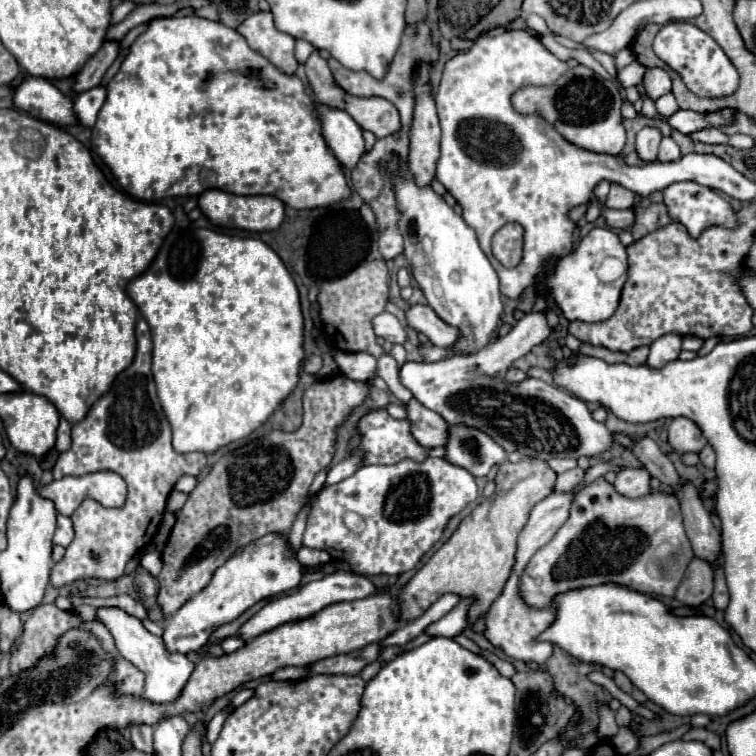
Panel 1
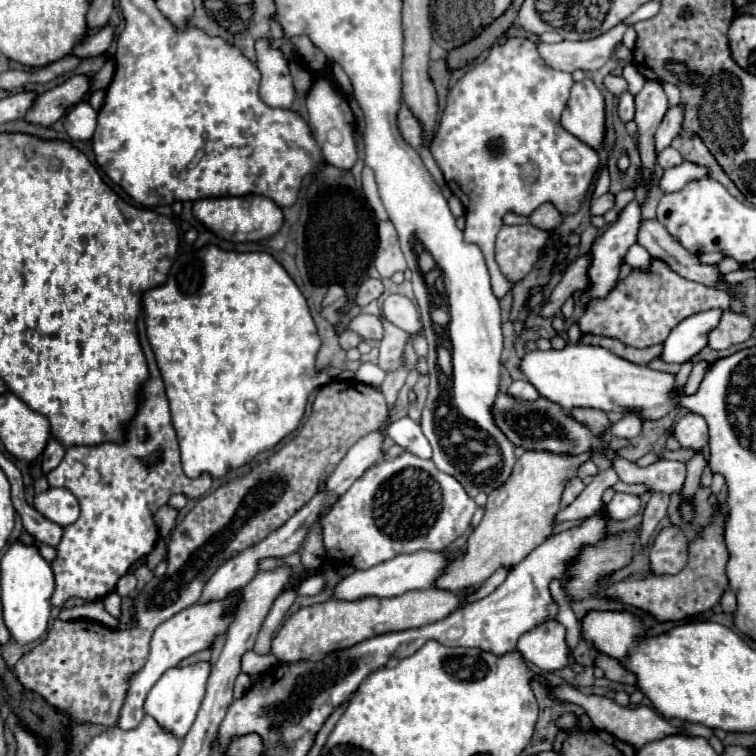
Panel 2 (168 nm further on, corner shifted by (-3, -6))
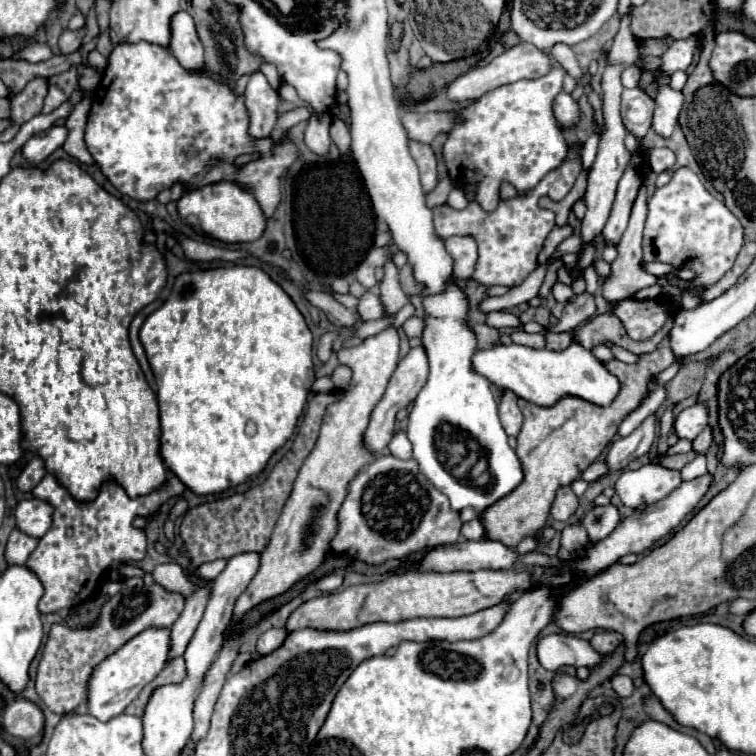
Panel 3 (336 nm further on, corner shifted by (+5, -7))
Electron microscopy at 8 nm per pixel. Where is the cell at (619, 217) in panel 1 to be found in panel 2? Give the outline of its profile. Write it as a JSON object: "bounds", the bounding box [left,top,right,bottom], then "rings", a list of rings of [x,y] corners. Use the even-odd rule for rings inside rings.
{"bounds":[637,219,737,295],"rings":[[[657,219],[641,221],[637,241],[649,251],[649,255],[665,261],[681,277],[703,283],[707,287],[725,289],[729,295],[737,293],[737,283],[723,281],[725,273],[721,273],[717,265],[703,263],[699,255],[691,255],[691,251],[687,251],[681,243],[675,243],[675,239],[671,239],[667,229]]]}

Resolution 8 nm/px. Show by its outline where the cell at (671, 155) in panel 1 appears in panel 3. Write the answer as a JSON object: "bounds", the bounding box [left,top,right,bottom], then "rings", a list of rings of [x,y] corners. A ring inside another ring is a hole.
{"bounds":[651,148,675,172],"rings":[[[653,148],[651,150],[651,170],[653,172],[669,172],[675,164],[675,152],[669,148]]]}

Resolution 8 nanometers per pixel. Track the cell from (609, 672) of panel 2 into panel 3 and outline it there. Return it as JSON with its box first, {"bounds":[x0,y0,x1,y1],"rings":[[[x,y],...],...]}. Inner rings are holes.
{"bounds":[591,632,623,656],"rings":[[[597,632],[591,638],[591,646],[605,656],[609,656],[621,642],[623,642],[623,636],[619,632]]]}

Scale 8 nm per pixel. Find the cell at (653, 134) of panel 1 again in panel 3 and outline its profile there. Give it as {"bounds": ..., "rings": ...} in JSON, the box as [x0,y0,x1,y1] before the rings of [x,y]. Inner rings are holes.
{"bounds":[653,84,683,136],"rings":[[[669,84],[659,86],[659,92],[655,96],[655,114],[653,114],[653,130],[661,136],[671,136],[683,106],[683,94],[679,90],[673,90]]]}

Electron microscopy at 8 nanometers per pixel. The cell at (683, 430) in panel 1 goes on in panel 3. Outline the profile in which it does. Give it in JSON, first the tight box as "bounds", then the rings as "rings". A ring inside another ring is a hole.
{"bounds":[675,402,709,440],"rings":[[[697,402],[685,410],[681,410],[681,414],[675,420],[675,434],[679,438],[689,438],[695,440],[697,434],[707,426],[707,418],[709,418],[709,410],[705,404]]]}

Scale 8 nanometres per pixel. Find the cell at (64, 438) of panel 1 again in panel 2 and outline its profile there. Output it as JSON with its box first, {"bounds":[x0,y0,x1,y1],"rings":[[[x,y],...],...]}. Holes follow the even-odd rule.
{"bounds":[43,437,65,473],"rings":[[[51,437],[43,451],[43,471],[49,473],[51,469],[55,469],[61,463],[63,455],[65,455],[65,447],[55,437]]]}

